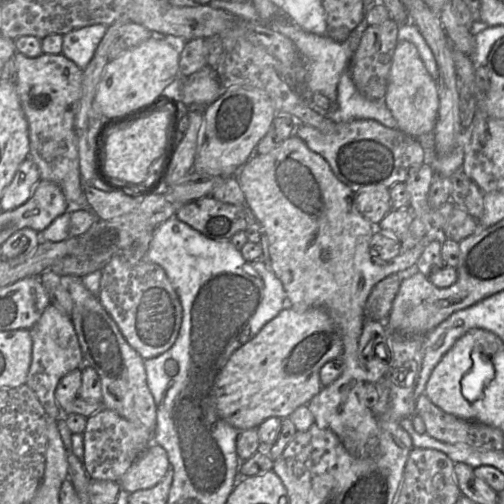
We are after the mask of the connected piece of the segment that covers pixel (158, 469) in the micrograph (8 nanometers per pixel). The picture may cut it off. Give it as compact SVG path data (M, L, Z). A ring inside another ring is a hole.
M152 443L120 479L120 486L130 494L150 489L162 481L169 468L166 450L161 445Z

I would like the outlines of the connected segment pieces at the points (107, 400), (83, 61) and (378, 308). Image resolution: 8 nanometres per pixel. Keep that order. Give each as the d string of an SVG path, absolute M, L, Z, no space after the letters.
M62 276L61 282L73 299L73 311L69 317L84 357L83 365L94 368L100 377L104 409L113 410L126 420L153 433L157 422L157 408L147 384L144 359L129 345L98 296L83 285L81 278Z
M95 24L69 31L63 35L62 54L84 70L93 58L107 27Z
M395 273L387 276L374 286L366 301L366 319L378 322L387 321L401 281L398 273Z

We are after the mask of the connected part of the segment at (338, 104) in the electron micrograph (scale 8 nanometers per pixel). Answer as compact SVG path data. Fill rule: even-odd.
M349 65L337 85L337 98L333 107L324 110L312 103L312 108L337 123L375 120L385 127L397 128L397 121L388 109L384 97L370 100L358 91L351 77Z

